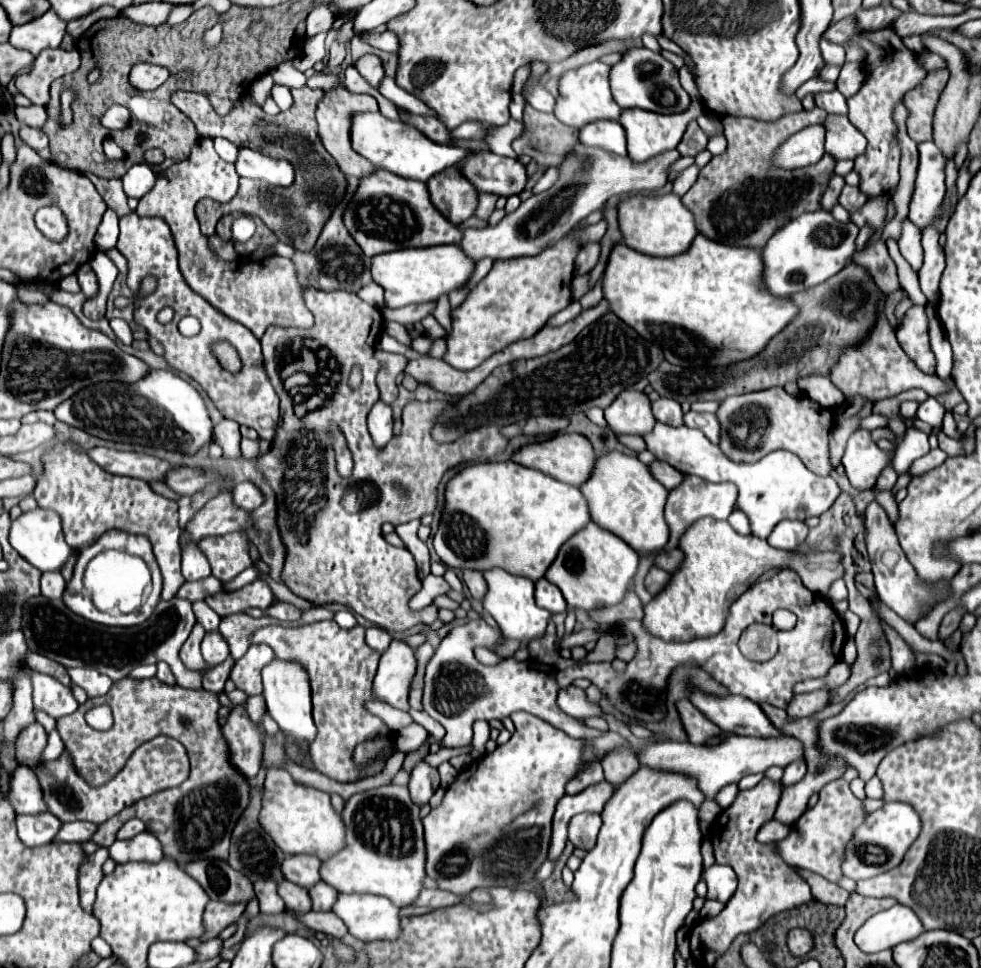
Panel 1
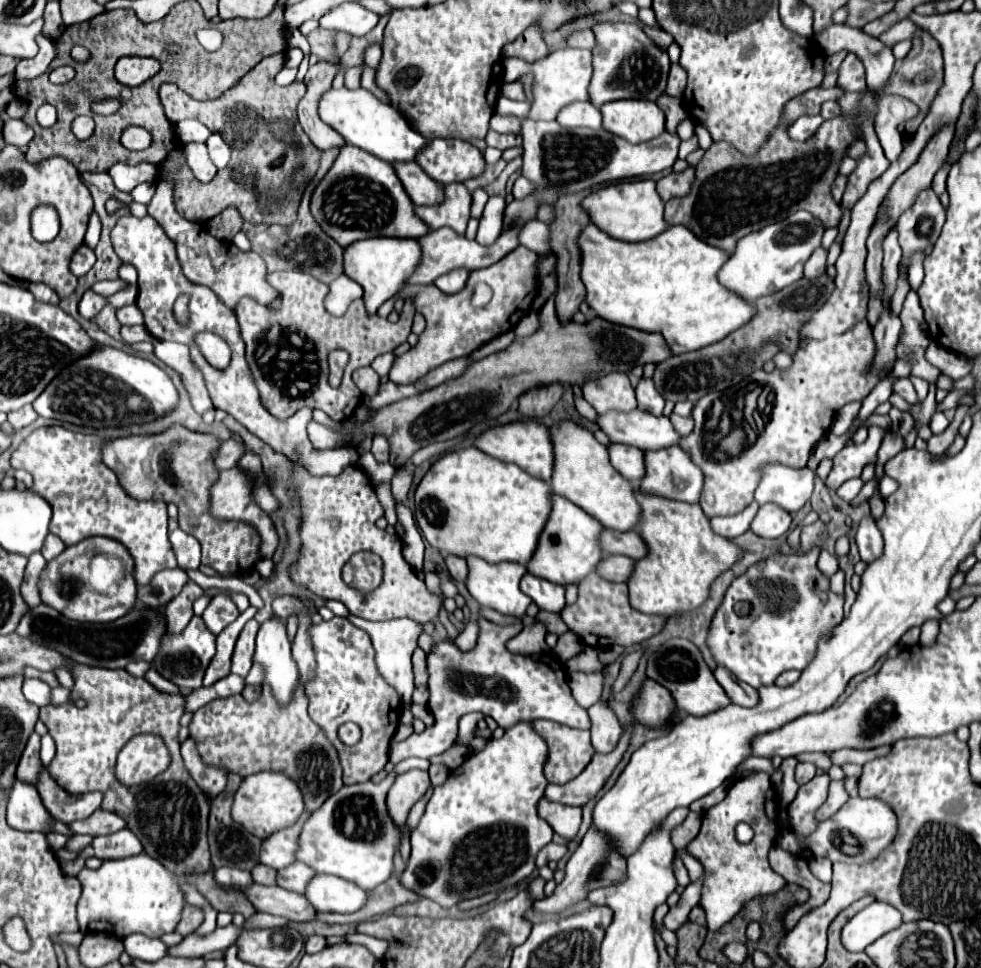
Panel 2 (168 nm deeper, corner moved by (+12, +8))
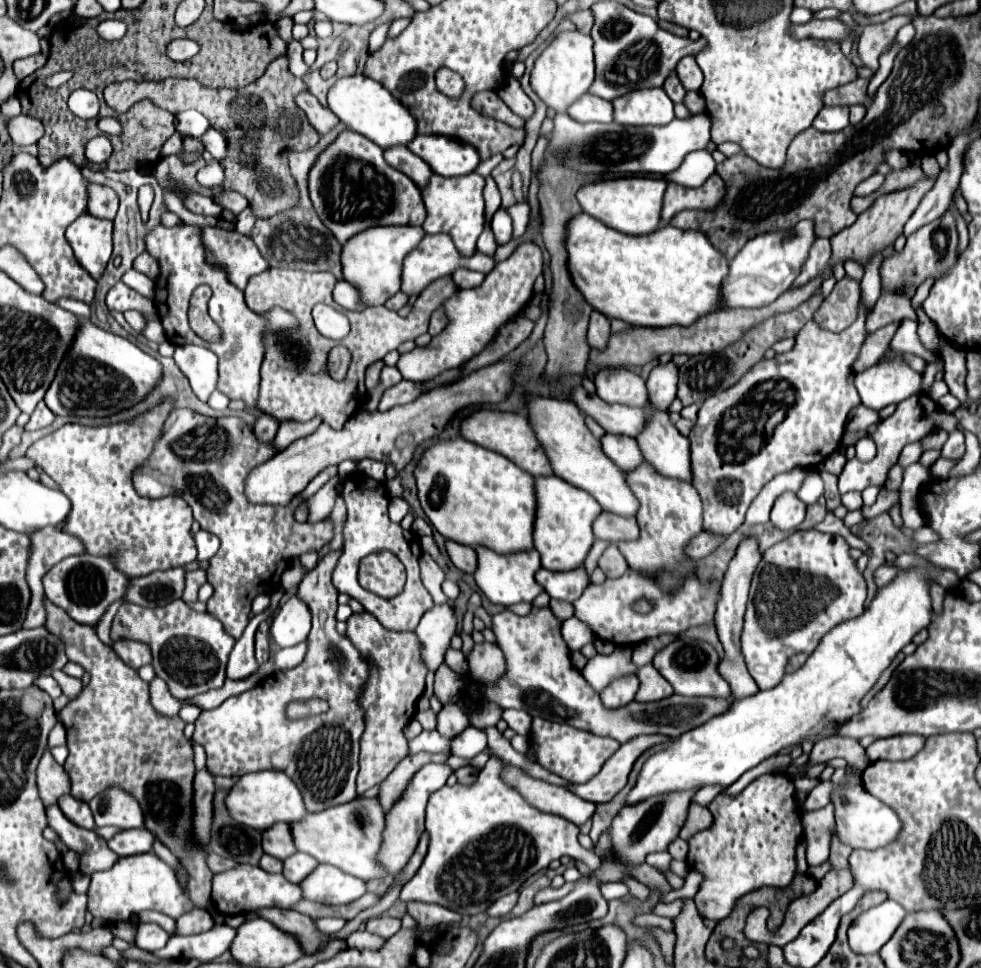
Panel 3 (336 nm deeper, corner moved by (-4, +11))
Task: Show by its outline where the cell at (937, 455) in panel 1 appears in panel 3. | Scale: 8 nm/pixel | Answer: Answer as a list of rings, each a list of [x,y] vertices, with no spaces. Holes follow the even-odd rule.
[[[954,430],[948,436],[948,442],[944,444],[940,456],[948,460],[960,460],[964,456],[964,434],[960,430]]]

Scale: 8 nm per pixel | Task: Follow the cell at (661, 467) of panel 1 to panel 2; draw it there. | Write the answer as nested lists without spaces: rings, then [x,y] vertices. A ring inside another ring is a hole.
[[[612,443],[608,447],[610,451],[610,461],[612,465],[630,481],[640,481],[644,477],[646,471],[646,463],[644,463],[644,451],[640,451],[638,447],[632,445],[620,445],[620,443]]]

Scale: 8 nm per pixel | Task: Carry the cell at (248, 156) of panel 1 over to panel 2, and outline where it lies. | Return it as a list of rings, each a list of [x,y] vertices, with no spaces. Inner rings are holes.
[[[214,133],[214,135],[210,135],[210,139],[206,141],[206,145],[208,145],[208,151],[210,151],[212,163],[218,169],[224,169],[228,165],[228,159],[230,159],[230,147],[228,147],[228,143],[218,133]]]

